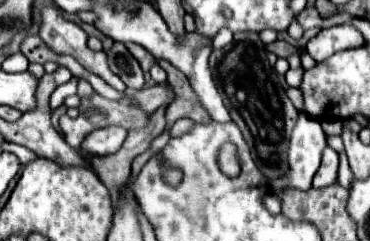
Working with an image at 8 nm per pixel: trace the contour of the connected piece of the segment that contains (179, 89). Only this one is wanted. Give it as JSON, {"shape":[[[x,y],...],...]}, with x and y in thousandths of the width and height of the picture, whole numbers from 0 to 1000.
{"shape":[[[422,249],[449,299],[454,299],[454,340],[465,340],[470,365],[470,423],[449,448],[449,539],[465,531],[465,515],[486,490],[514,490],[524,506],[562,506],[568,481],[562,465],[551,465],[551,448],[541,440],[541,423],[530,415],[508,332],[497,324],[497,307],[486,290],[476,290],[465,266],[443,257],[443,249]]]}

